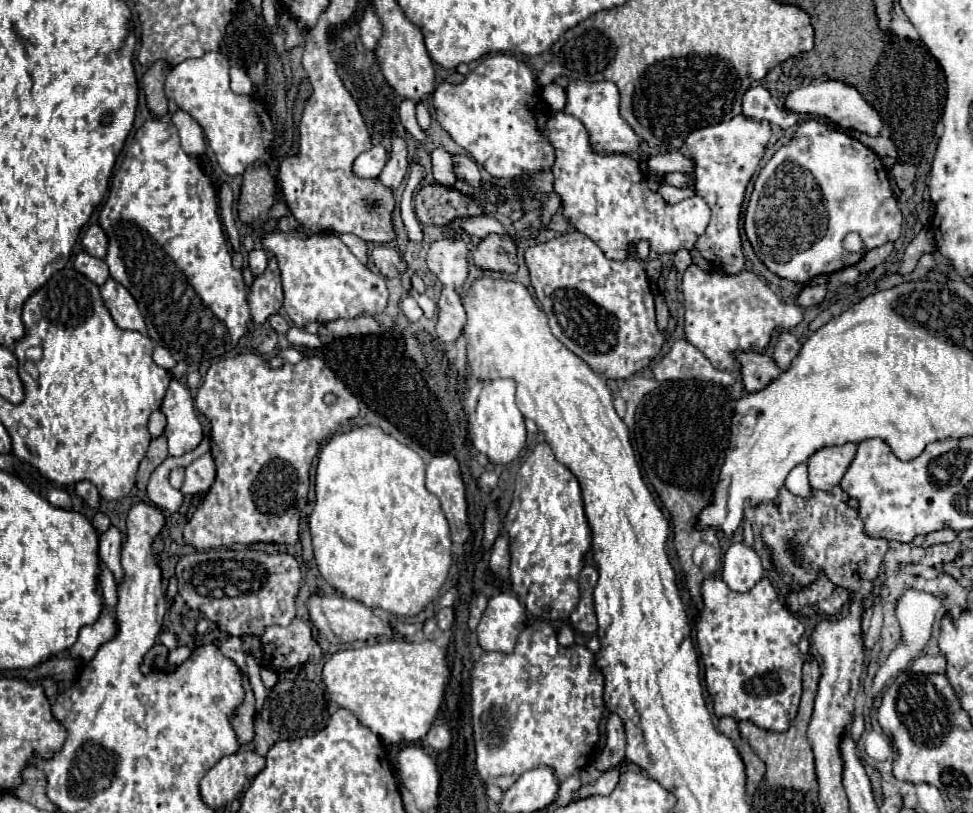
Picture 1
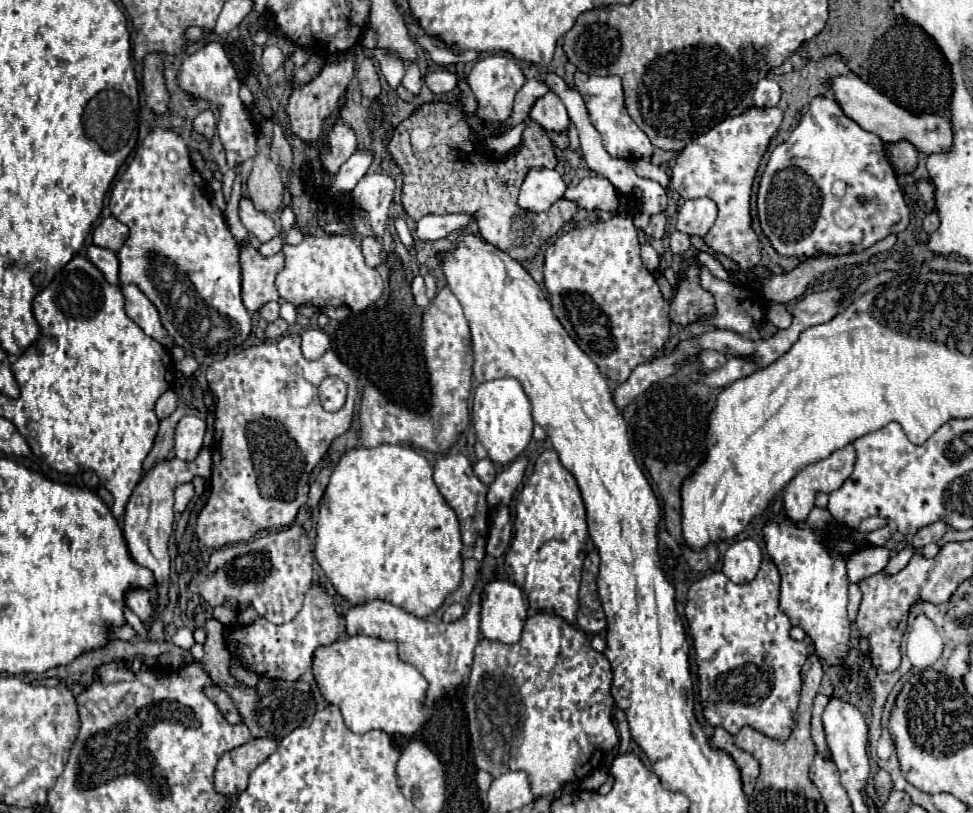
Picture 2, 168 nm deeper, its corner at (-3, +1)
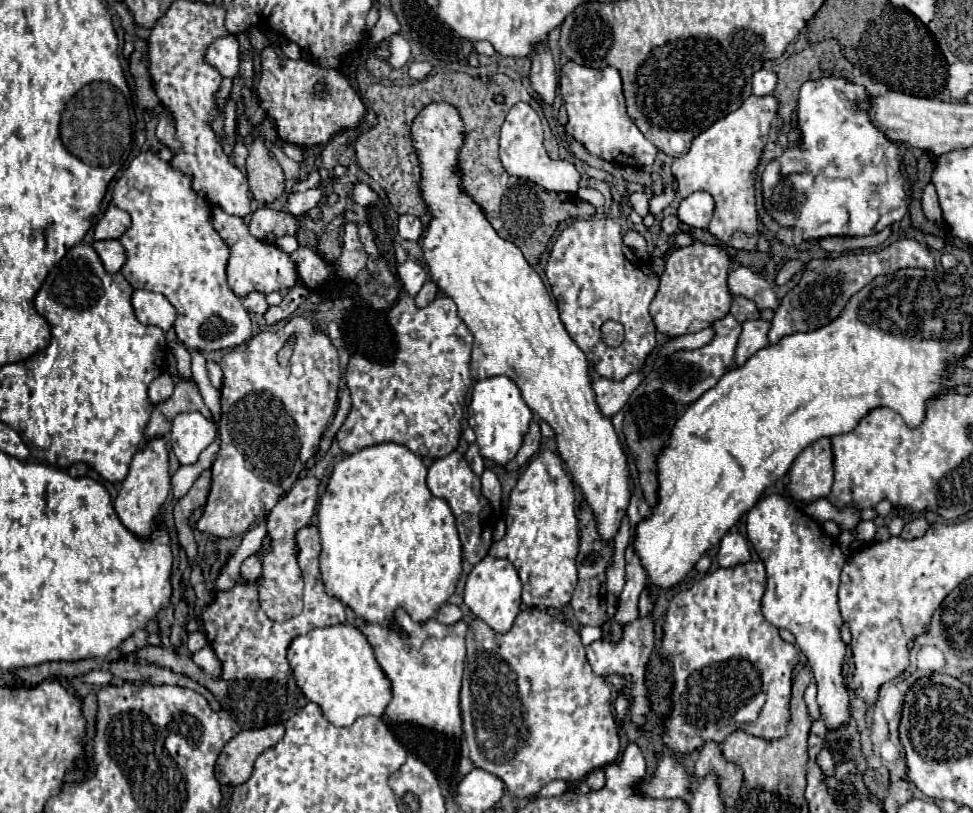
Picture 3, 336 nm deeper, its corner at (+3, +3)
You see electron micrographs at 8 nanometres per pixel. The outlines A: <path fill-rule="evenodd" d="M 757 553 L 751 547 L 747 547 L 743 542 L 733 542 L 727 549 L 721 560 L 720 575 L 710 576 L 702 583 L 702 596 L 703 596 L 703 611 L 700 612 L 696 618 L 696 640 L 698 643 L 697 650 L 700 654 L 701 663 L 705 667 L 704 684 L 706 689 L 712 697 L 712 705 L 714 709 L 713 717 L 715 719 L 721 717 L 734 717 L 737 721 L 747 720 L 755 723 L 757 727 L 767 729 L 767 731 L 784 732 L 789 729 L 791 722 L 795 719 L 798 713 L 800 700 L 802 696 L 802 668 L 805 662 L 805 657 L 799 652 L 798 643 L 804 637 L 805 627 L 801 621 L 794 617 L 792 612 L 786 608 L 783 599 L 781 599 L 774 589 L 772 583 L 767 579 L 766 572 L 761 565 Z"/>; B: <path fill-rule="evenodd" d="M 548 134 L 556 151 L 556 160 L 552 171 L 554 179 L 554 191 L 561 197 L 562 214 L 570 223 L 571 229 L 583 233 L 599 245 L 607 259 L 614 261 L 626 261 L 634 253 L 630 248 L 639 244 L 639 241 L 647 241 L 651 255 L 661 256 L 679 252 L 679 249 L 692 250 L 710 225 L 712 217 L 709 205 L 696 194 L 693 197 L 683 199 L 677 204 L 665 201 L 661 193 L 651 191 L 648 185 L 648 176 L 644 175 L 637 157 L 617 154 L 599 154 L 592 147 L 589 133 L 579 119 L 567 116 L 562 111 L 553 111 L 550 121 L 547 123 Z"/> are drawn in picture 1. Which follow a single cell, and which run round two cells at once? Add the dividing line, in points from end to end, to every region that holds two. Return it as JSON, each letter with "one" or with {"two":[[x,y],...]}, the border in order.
{"A":{"two":[[720,574],[722,580],[730,588],[741,592],[744,592],[761,578],[765,577]]},"B":"one"}

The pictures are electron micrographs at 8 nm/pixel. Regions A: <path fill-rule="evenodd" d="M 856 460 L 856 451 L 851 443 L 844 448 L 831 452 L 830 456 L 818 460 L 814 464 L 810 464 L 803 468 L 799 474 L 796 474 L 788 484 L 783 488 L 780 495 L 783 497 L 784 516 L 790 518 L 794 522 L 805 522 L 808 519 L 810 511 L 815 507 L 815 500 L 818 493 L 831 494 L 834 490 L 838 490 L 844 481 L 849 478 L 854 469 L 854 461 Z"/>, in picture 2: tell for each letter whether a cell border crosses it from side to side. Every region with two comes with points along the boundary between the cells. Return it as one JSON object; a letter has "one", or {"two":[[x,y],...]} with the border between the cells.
{"A":"one"}

